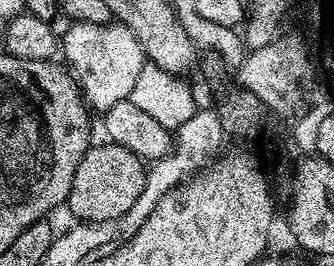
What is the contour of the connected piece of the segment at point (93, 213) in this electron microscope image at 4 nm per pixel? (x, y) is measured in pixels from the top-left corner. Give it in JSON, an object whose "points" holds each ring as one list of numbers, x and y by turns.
{"points":[[117,142,105,144,90,145,75,170,69,193,68,210,77,216,76,219,86,223,117,219,128,210,133,210,145,184,147,166,143,159]]}

